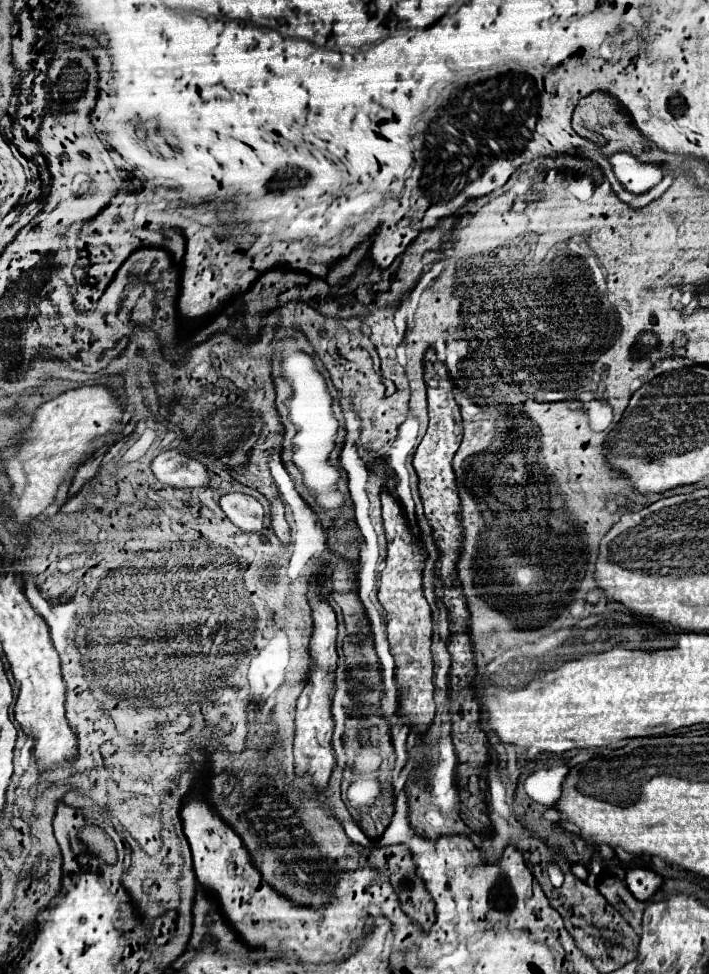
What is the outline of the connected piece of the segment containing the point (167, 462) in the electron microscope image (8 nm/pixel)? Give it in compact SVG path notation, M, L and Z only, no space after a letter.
M175 449L159 453L153 463L155 477L171 487L203 487L209 483L207 469L187 455L181 455Z

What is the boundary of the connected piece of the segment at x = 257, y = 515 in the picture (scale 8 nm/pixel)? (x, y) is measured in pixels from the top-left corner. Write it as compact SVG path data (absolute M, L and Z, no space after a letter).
M230 492L219 501L225 515L243 531L259 531L263 527L263 507L252 496Z

